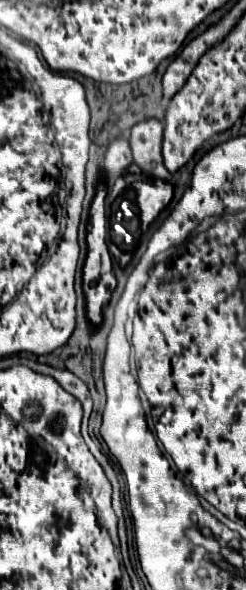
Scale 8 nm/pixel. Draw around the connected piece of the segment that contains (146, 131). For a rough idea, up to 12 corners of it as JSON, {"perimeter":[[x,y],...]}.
{"perimeter":[[137,123],[129,135],[135,165],[147,177],[169,181],[163,165],[163,125]]}

